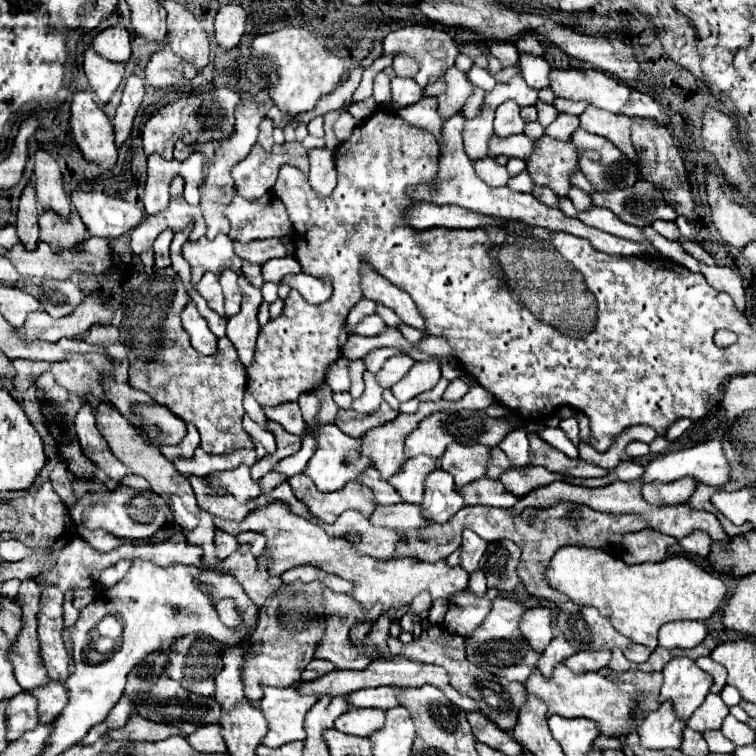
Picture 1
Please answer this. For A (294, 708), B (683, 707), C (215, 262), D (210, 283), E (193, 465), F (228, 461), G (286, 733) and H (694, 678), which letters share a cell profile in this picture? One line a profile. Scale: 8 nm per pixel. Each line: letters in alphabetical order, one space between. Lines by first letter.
A G
B H
C
D
E F

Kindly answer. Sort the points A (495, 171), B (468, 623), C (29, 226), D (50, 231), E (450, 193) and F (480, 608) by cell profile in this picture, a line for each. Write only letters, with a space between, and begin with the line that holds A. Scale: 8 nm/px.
A
B F
C
D
E

